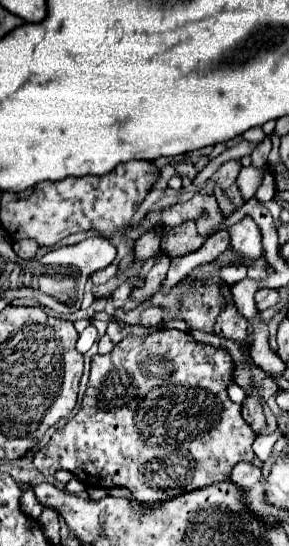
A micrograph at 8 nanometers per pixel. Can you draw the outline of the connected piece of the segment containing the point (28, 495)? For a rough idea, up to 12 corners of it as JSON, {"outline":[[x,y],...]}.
{"outline":[[33,485],[21,495],[21,509],[27,517],[39,519],[43,507]]}

